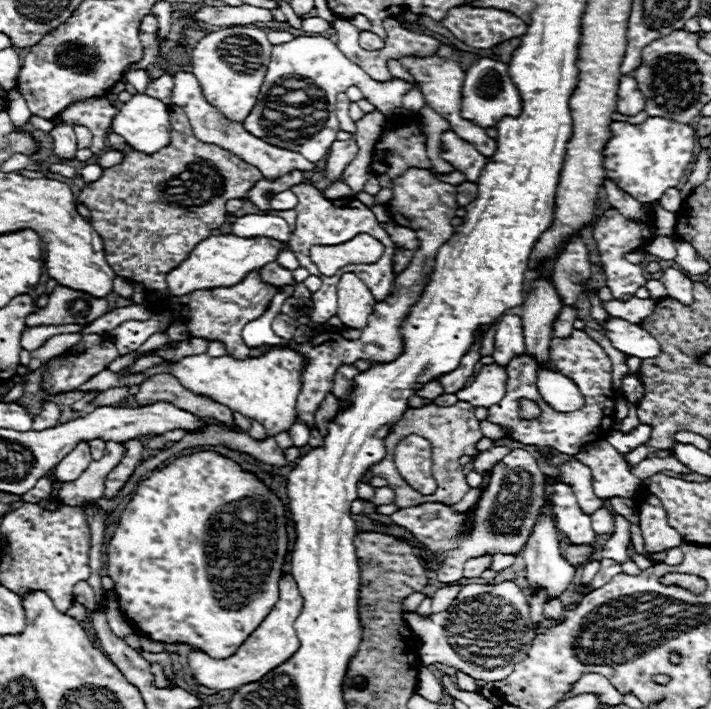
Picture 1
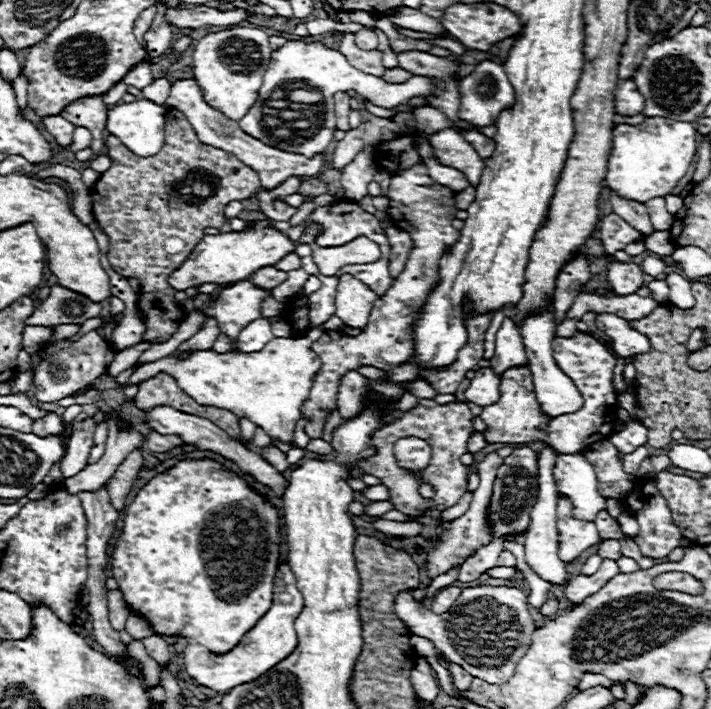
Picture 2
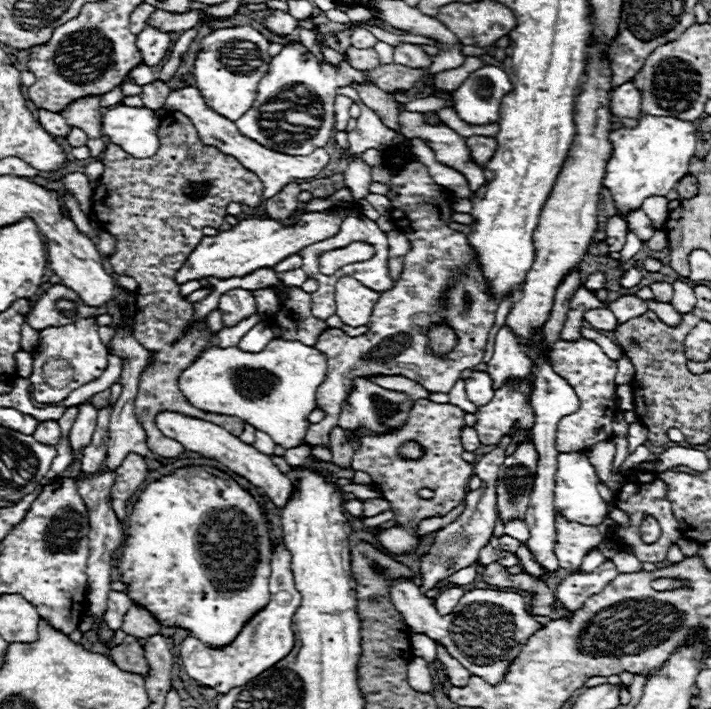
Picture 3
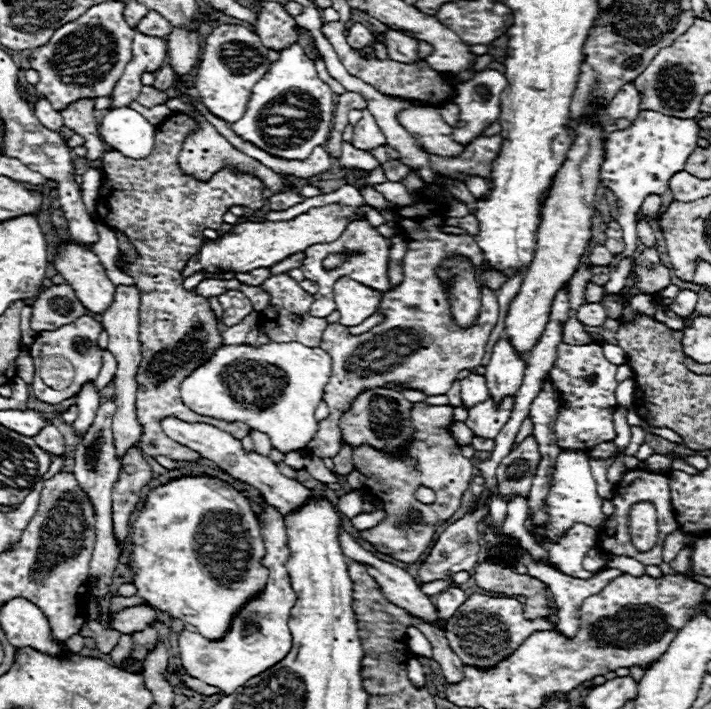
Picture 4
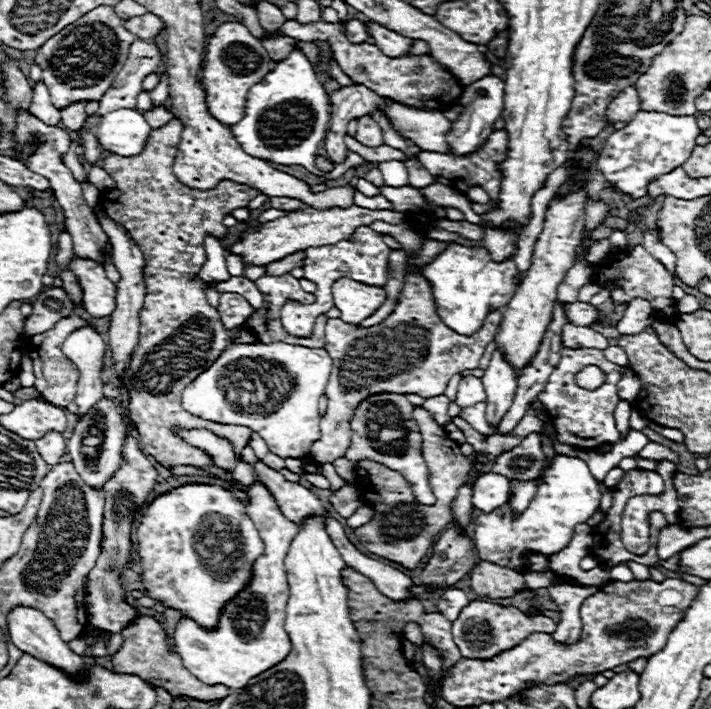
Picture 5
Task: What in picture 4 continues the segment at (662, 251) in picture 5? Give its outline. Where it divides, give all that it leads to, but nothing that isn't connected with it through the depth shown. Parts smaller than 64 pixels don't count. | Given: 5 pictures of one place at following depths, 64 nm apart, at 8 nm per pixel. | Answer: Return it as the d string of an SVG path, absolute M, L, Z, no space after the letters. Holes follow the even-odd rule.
M638 220L636 224L636 232L638 232L638 238L644 246L652 246L656 242L656 236L654 236L654 230L650 228L650 224L646 220Z

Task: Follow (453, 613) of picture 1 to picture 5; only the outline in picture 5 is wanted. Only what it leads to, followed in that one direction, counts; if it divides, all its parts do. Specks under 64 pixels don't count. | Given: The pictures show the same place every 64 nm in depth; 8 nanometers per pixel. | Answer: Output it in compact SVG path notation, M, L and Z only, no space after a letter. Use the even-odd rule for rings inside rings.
M328 518L326 530L328 530L332 542L336 544L338 552L342 554L346 566L352 566L352 568L356 568L358 572L362 572L364 576L368 576L382 594L386 594L386 596L388 596L390 600L394 600L394 602L404 602L404 600L416 598L414 594L410 594L410 588L414 586L412 578L406 576L404 572L388 566L388 564L382 564L382 562L372 560L370 556L362 554L362 552L348 540L348 536L346 536L346 532L344 532L344 528L340 526L338 520ZM470 600L470 604L462 610L462 614L452 624L452 638L462 654L462 658L474 658L474 660L488 660L498 656L500 652L506 652L518 642L522 642L532 632L546 632L552 634L556 630L556 622L546 616L526 616L522 610L518 610L512 604L494 604L490 600Z

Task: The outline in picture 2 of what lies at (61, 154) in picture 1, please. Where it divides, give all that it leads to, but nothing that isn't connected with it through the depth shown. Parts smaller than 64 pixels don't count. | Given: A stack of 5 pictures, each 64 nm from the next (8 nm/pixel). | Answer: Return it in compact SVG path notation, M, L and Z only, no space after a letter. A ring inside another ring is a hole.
M46 116L42 122L44 122L46 130L54 136L54 140L58 142L58 146L70 148L70 144L72 144L72 134L74 134L74 126L72 126L70 122L66 122L66 120L60 118L60 116Z

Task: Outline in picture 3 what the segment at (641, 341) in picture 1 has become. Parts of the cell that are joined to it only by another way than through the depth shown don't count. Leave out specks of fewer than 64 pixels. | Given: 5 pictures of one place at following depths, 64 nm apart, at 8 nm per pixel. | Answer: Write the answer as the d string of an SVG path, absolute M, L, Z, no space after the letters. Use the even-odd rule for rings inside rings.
M604 308L590 310L590 312L584 314L584 318L590 322L592 328L604 330L604 332L616 332L618 326L620 326L620 322L616 320L616 316L610 310L604 310ZM622 350L622 356L620 358L626 359L619 359L617 361L617 374L615 377L615 382L617 385L631 383L634 379L635 375L635 368L630 362L628 356L626 356L626 352Z

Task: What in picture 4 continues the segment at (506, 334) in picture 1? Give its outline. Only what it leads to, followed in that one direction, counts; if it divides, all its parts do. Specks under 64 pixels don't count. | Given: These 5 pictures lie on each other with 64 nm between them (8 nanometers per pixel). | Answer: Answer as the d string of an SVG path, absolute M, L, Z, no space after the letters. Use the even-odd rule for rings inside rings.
M506 336L498 338L484 374L490 396L498 400L506 394L518 392L524 380L524 370L526 370L526 360L514 350L510 340Z

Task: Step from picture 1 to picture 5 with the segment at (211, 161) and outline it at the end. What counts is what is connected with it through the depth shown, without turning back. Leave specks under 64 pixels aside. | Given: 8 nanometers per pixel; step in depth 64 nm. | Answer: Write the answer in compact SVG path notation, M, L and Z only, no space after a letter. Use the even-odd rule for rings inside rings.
M172 118L168 124L162 128L156 128L150 132L150 142L146 150L140 156L126 158L120 154L110 154L104 158L104 170L110 174L114 180L116 188L114 190L102 190L100 194L100 206L106 210L106 216L112 218L114 222L122 224L126 232L132 236L132 240L138 244L138 248L144 254L144 286L146 286L146 298L144 306L140 310L140 340L132 356L132 366L130 366L130 418L136 422L138 436L140 436L140 448L154 456L162 466L168 464L190 464L190 466L206 466L212 464L212 458L206 456L202 450L192 448L186 444L182 438L174 436L170 432L170 426L184 426L184 428L210 428L220 436L226 436L236 452L248 444L248 438L252 434L250 428L246 426L234 426L234 424L218 424L218 422L206 422L202 418L192 416L190 412L184 412L180 404L180 396L184 390L184 384L190 384L202 370L206 370L218 356L220 352L230 346L230 340L226 336L226 330L220 322L220 314L216 308L212 308L206 300L206 290L202 280L190 280L192 274L196 274L202 264L206 262L206 250L204 250L204 236L214 234L214 236L224 236L226 226L222 224L224 216L230 214L234 208L248 206L256 196L258 190L252 186L242 186L238 182L218 182L214 190L190 190L182 182L178 182L176 174L172 172L172 164L176 158L178 150L178 140L182 136L182 120ZM232 276L226 282L208 282L206 286L208 288L216 288L216 292L236 292L236 294L242 294L250 302L252 308L264 304L264 296L262 296L262 292L256 290L256 284L250 282L248 278L242 278L242 276L236 276L236 278Z

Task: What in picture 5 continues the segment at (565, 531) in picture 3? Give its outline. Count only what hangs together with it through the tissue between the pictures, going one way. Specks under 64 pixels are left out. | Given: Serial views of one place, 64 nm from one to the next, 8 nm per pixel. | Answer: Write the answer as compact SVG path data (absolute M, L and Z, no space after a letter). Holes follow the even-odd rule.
M578 524L574 528L570 544L558 554L548 556L550 570L572 582L602 587L610 580L607 569L601 566L599 571L586 571L580 568L580 560L590 552L590 546L592 546L592 526Z

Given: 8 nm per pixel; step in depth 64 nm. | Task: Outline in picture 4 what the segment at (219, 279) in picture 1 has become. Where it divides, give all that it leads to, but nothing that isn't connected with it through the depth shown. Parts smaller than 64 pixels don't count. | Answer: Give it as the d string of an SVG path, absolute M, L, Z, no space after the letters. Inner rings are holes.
M328 204L322 208L312 208L306 214L300 214L294 220L288 222L240 222L234 224L228 234L218 236L216 240L204 240L198 254L192 258L192 262L186 264L184 278L206 272L206 274L218 274L218 272L250 272L254 268L270 268L276 262L306 250L312 244L324 244L340 238L340 234L346 230L346 226L352 220L366 218L364 212L350 206L340 204Z

